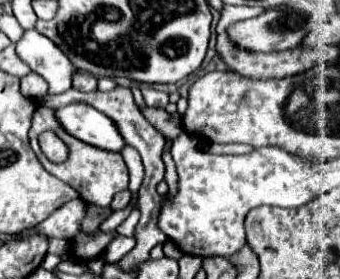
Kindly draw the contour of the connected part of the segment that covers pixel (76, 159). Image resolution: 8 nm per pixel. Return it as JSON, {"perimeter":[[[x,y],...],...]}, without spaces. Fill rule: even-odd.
{"perimeter":[[[43,108],[43,110],[37,110],[37,112],[33,114],[33,124],[31,124],[31,130],[29,130],[29,140],[31,140],[33,152],[37,154],[39,162],[43,164],[43,168],[45,168],[49,174],[55,174],[59,180],[63,180],[63,182],[69,184],[71,188],[75,188],[75,190],[79,192],[81,200],[87,202],[87,204],[95,204],[95,206],[107,208],[107,206],[111,204],[111,200],[113,200],[115,194],[119,194],[119,192],[123,192],[123,190],[129,188],[129,172],[127,172],[127,166],[125,166],[121,154],[119,154],[119,152],[107,152],[107,150],[95,148],[95,146],[91,146],[91,144],[85,144],[73,138],[73,136],[69,136],[69,134],[55,122],[53,110]],[[45,130],[53,130],[53,132],[67,144],[69,156],[67,156],[65,162],[53,164],[53,162],[49,162],[49,160],[45,158],[45,154],[41,152],[41,148],[39,148],[39,144],[37,144],[37,138],[39,138],[39,134],[45,132]]]}

